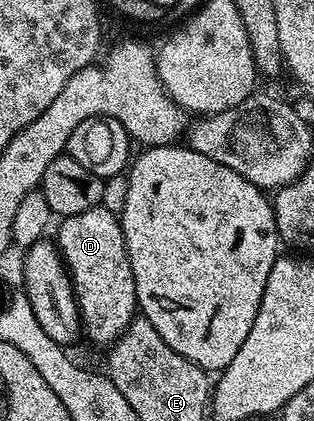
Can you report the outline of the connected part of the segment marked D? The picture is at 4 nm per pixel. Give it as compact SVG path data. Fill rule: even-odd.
M98 206L83 210L83 214L64 217L56 228L55 243L69 270L69 279L73 281L73 294L77 297L84 335L89 335L97 344L112 345L139 312L135 278L131 274L118 213Z

